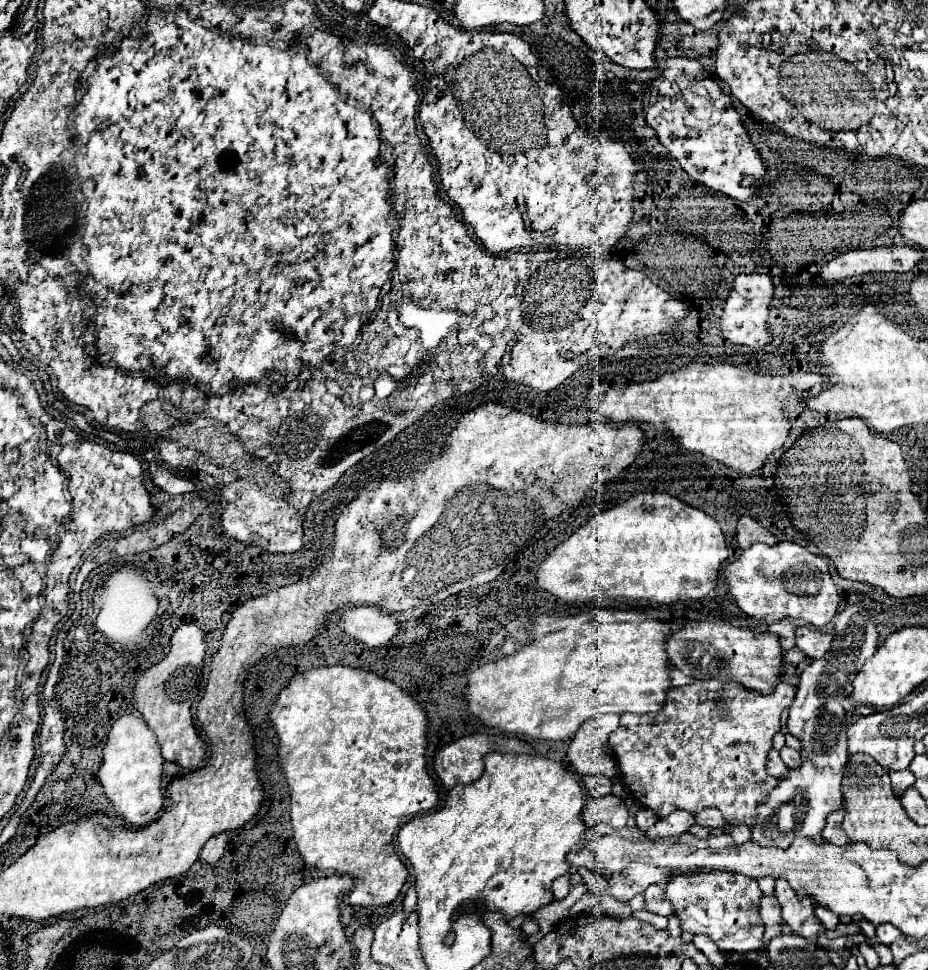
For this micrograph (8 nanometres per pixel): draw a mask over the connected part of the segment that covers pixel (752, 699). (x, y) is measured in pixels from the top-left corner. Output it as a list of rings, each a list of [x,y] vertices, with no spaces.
[[[707,679],[669,691],[665,707],[655,715],[621,715],[621,723],[611,733],[609,743],[615,751],[623,783],[643,807],[651,807],[661,819],[675,809],[695,815],[703,807],[717,807],[727,823],[743,821],[751,825],[757,815],[757,803],[777,785],[777,779],[765,771],[765,763],[771,751],[771,739],[781,729],[779,717],[783,709],[791,707],[795,691],[795,687],[779,683],[771,695],[759,695],[739,683]]]

